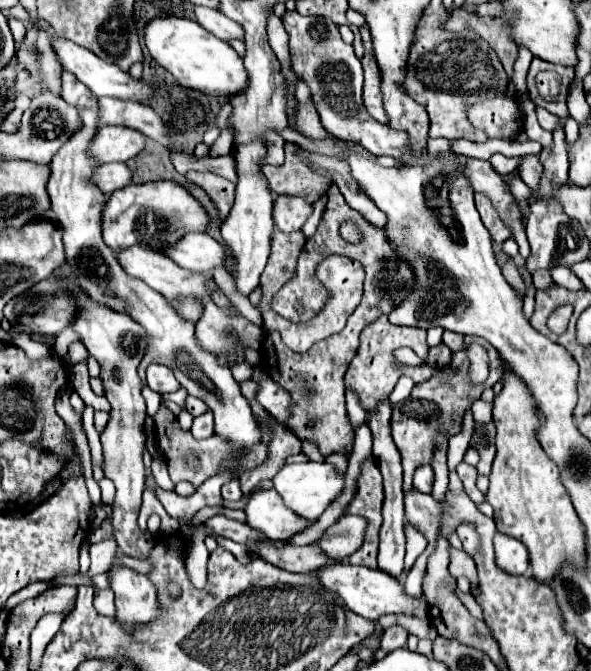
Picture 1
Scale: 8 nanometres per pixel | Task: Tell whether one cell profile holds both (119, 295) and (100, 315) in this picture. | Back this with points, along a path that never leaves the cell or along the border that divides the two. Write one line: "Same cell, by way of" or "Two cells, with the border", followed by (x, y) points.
Two cells, with the border (76, 284), (86, 295), (92, 298), (92, 301), (107, 306), (107, 308), (111, 308), (115, 312), (128, 314), (143, 328)

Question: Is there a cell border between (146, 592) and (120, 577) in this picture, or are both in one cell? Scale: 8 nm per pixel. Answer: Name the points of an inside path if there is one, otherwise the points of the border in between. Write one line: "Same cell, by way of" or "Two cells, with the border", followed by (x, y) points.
Same cell, by way of (140, 592)

